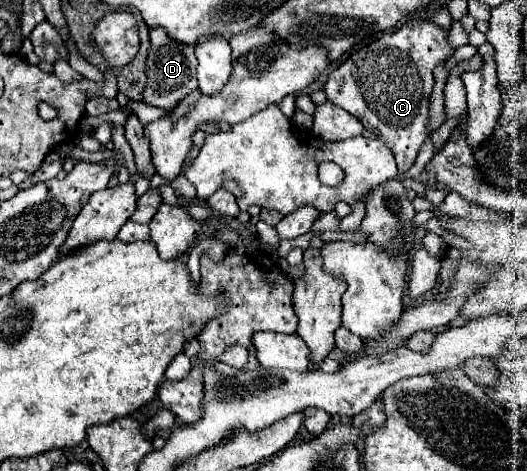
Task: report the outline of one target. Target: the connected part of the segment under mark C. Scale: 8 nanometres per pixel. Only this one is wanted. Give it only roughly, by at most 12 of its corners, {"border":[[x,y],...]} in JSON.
{"border":[[410,19],[352,53],[324,91],[404,173],[428,137],[432,69],[452,53]]}

